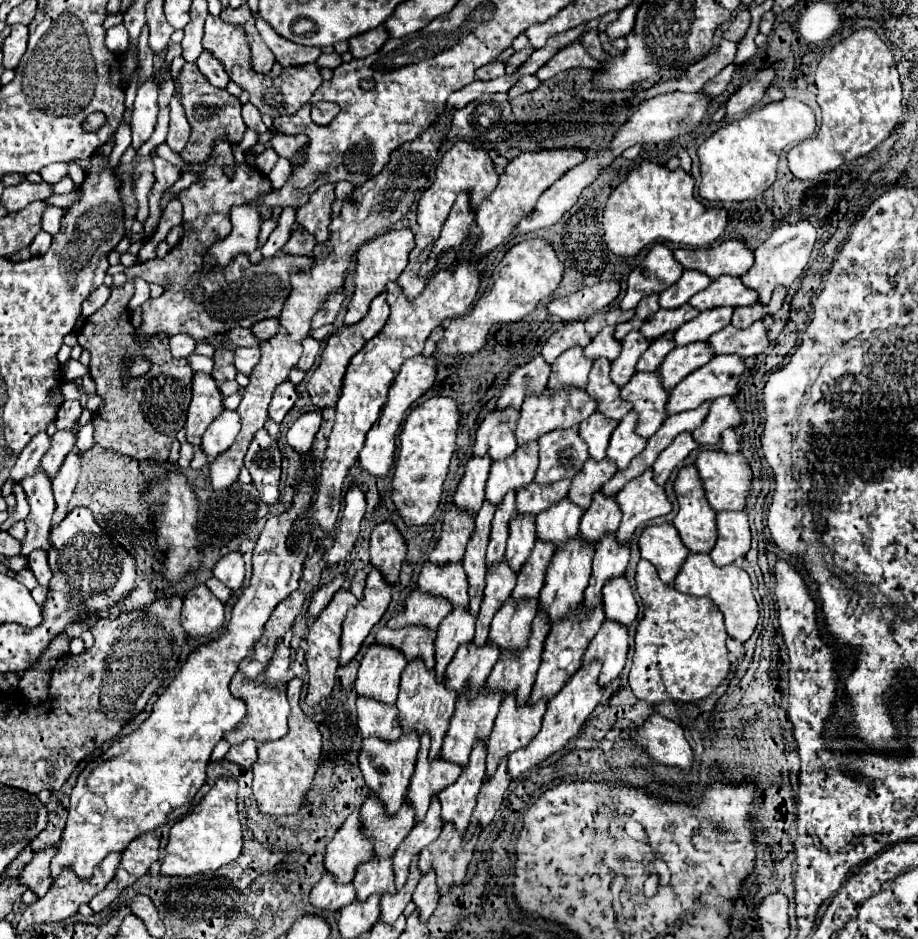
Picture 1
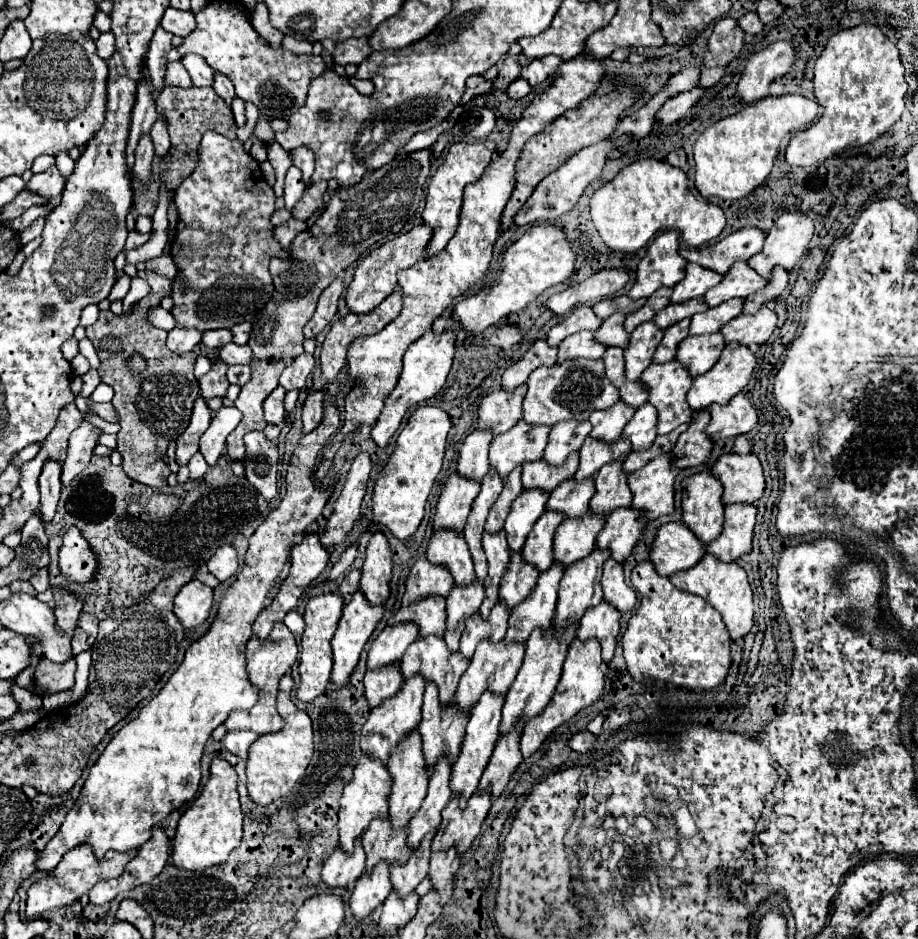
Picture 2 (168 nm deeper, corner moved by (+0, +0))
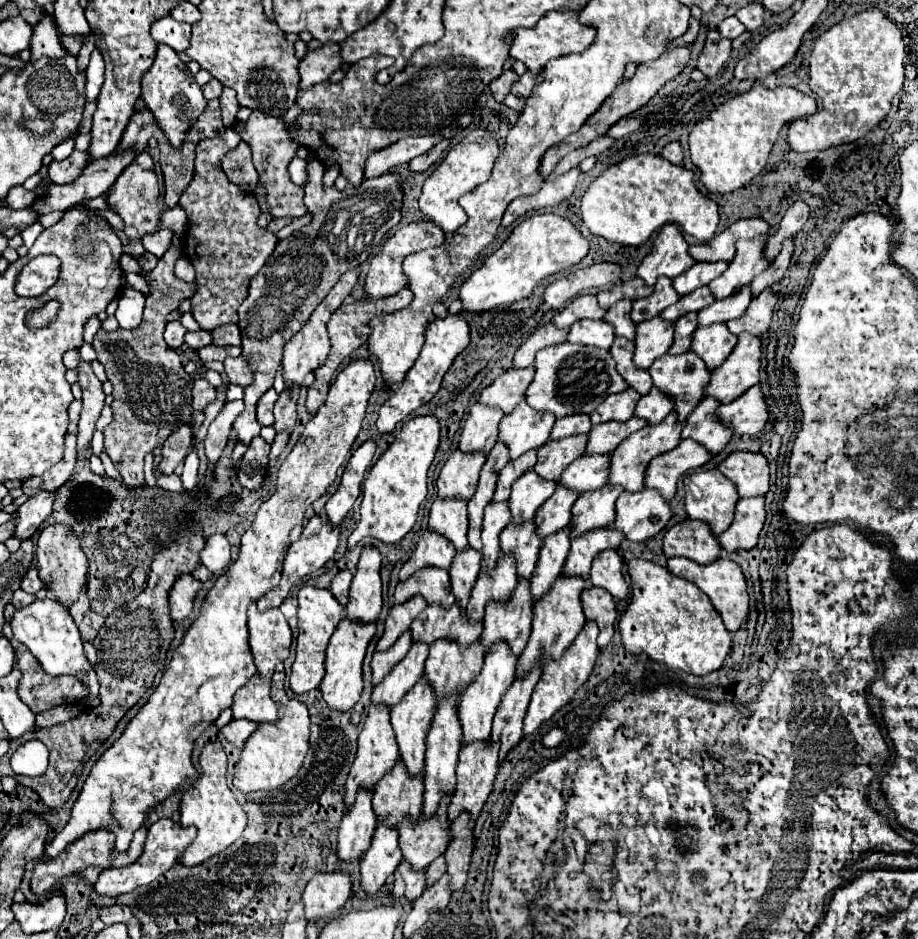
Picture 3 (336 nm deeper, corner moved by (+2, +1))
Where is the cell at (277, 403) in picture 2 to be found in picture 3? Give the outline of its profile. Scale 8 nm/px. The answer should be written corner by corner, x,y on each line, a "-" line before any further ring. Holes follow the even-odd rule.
268,389
260,401
258,401
258,407
256,407
256,417
258,417
258,423
260,425
274,425
274,415
272,415
272,409
274,409
274,403
278,399
278,393
274,389

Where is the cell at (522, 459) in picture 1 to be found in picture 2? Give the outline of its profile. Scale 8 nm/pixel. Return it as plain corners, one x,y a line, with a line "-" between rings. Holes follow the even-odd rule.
520,420
508,432
496,436
490,446
490,468
506,482
508,474
526,462
542,458
542,452
548,442
550,428
528,428

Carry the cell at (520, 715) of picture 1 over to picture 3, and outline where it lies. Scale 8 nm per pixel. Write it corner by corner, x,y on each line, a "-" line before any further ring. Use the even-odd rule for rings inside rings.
558,575
558,579
554,581
554,585
550,587
548,593
544,593
536,603
534,603
534,621
532,621
532,635
530,641
524,649
524,653
518,657
518,667
516,667
516,675
524,675
526,671
530,671
530,667
534,665
534,661
540,657
540,653
544,653
544,663
548,663
550,659
560,657
566,647
576,639
578,631
582,629
582,625
586,623
584,611
580,607
580,593
586,587
584,579
580,579
578,575

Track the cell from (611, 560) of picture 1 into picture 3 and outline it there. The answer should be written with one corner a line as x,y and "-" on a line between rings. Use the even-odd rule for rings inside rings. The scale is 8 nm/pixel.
654,489
638,493
622,491
616,501
614,529
622,531
628,541
646,541
660,533
672,519
668,501

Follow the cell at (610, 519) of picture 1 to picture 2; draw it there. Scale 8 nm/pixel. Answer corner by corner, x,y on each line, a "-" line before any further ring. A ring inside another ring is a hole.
626,456
620,460
600,468
600,472
594,476
596,492
590,500
590,514
594,516
608,516
618,508
628,508
632,502
632,494
626,482
626,476
622,472
622,462

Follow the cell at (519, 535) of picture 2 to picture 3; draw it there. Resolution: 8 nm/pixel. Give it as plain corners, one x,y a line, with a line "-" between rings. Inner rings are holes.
534,469
526,471
522,477
518,477
512,485
510,495
510,511
512,511
512,523
522,523
534,519
538,507
556,491
556,481
542,479
534,473

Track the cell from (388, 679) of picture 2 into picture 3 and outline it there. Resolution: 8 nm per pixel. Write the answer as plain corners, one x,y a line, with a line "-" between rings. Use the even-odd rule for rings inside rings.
406,631
406,633
402,633
402,637
388,651
376,651
374,653
374,657
372,657
372,675
374,675
372,683
378,683
380,679
384,679
390,673
390,669
398,661
402,661
406,649
410,649
408,647
410,641
412,641
412,633

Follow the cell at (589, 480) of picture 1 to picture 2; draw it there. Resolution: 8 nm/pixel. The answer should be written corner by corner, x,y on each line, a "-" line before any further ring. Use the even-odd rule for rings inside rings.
588,438
578,452
580,454
580,466
574,474
574,480
582,482
586,478
592,478
604,464
616,462
618,456
624,456
630,450
632,450
632,446
624,438
620,438
618,444
600,444
600,442

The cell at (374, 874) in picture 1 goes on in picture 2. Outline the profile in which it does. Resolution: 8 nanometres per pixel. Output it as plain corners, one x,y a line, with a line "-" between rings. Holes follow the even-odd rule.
374,820
372,828
362,836
362,846
366,852
366,872
372,872
378,862
392,866
396,862
404,864
410,858
408,848
404,848
404,832
392,832
388,820

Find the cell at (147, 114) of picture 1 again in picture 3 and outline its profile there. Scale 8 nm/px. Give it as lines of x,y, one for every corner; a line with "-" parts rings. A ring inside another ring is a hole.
144,151
140,155
136,155
136,159
122,171
122,175
114,181
114,185
110,187
110,191
106,191
106,203
110,205
110,209
122,217
124,221
124,233
128,237
128,247
124,247
124,253
140,259
146,249
142,245
142,237
148,233
156,233
160,229
160,209
158,209
158,183
156,183
156,173
154,173
154,161
152,157

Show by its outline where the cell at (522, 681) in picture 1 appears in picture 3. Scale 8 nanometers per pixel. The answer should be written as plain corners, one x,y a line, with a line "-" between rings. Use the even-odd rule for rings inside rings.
570,525
544,539
540,549
540,559
530,579
532,595
536,601
550,589
554,579
562,573
568,551
570,551

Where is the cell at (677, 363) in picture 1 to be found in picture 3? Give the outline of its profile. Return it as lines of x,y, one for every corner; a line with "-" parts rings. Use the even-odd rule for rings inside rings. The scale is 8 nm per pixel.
714,323
708,327
698,327
698,331
694,333
692,351
700,359
704,359
706,367
716,369
724,363
724,359
730,355
736,343
738,339
728,331
726,323

